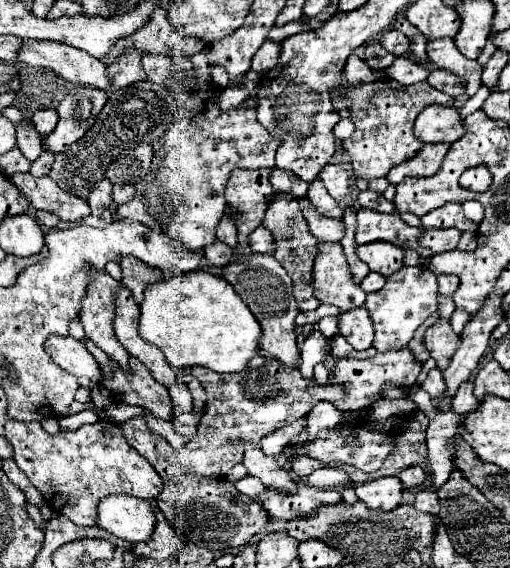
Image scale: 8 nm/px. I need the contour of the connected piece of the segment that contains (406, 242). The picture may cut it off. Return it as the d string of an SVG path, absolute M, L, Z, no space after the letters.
M363 208L357 212L357 232L355 232L357 244L385 240L385 242L393 242L399 248L411 248L415 252L421 252L423 258L429 258L433 252L431 248L421 246L419 242L421 234L423 228L409 226L399 218L399 214L383 214Z

